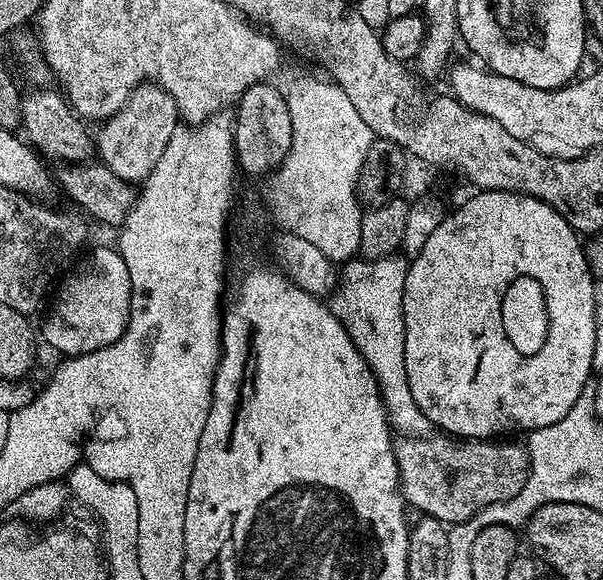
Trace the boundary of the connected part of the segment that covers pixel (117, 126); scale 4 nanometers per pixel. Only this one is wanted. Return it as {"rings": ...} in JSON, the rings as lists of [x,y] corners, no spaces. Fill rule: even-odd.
{"rings":[[[139,85],[123,108],[106,119],[100,127],[102,130],[95,138],[98,159],[124,181],[142,183],[163,156],[163,151],[178,125],[179,115],[173,98],[161,86]]]}

